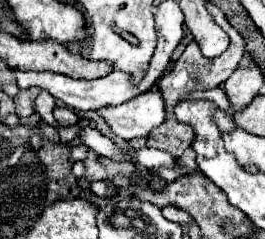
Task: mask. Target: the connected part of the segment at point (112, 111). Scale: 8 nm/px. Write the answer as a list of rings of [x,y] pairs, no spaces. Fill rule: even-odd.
[[[146,91],[122,105],[102,107],[96,113],[104,117],[114,135],[128,141],[134,137],[146,137],[150,129],[164,121],[164,101],[160,91]]]

